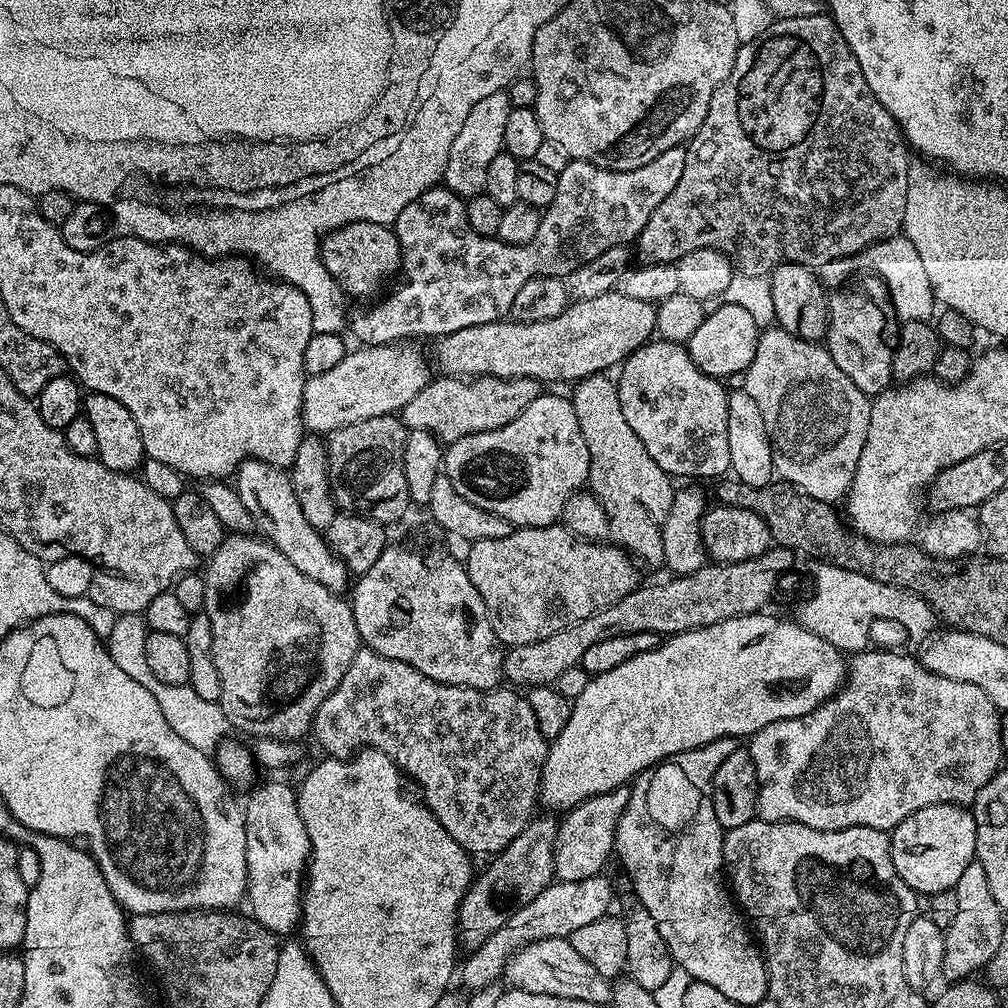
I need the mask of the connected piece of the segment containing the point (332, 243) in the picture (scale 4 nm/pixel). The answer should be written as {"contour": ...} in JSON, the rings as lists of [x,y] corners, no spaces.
{"contour":[[[354,222],[327,233],[320,242],[320,257],[345,297],[357,296],[364,302],[388,280],[388,272],[399,273],[400,243],[389,225]]]}

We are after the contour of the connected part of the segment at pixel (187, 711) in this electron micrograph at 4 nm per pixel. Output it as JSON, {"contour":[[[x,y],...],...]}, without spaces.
{"contour":[[[126,612],[117,615],[114,626],[106,638],[108,653],[110,658],[114,658],[114,663],[123,670],[129,678],[134,678],[134,682],[139,682],[141,686],[146,686],[154,698],[158,698],[158,706],[170,722],[171,728],[179,734],[190,746],[197,750],[212,754],[215,753],[222,737],[225,735],[226,721],[219,703],[215,699],[198,694],[188,684],[182,686],[166,686],[166,682],[161,682],[150,670],[146,663],[146,638],[148,637],[148,623],[144,621],[143,615],[138,612]]]}

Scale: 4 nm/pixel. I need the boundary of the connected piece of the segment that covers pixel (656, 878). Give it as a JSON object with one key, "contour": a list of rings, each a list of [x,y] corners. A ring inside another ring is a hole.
{"contour":[[[737,737],[718,738],[701,748],[670,756],[635,777],[630,784],[626,810],[622,810],[622,818],[616,827],[614,856],[617,861],[620,859],[640,899],[637,900],[639,907],[650,910],[650,918],[658,922],[658,930],[662,930],[662,938],[666,938],[673,965],[686,970],[695,983],[714,986],[714,990],[719,990],[721,994],[726,994],[726,998],[742,1006],[755,1006],[768,993],[768,965],[745,917],[738,911],[738,905],[726,887],[726,829],[718,822],[712,805],[714,770],[718,770],[718,766],[734,754],[737,746]]]}

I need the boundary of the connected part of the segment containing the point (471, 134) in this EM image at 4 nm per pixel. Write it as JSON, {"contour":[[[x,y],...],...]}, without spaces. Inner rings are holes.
{"contour":[[[503,91],[490,94],[490,98],[482,98],[482,102],[477,102],[474,110],[466,114],[466,122],[462,122],[462,130],[458,130],[458,135],[450,146],[450,154],[446,158],[442,177],[443,187],[461,198],[471,198],[483,193],[486,170],[503,149],[506,118],[510,118],[512,109],[507,91]]]}

